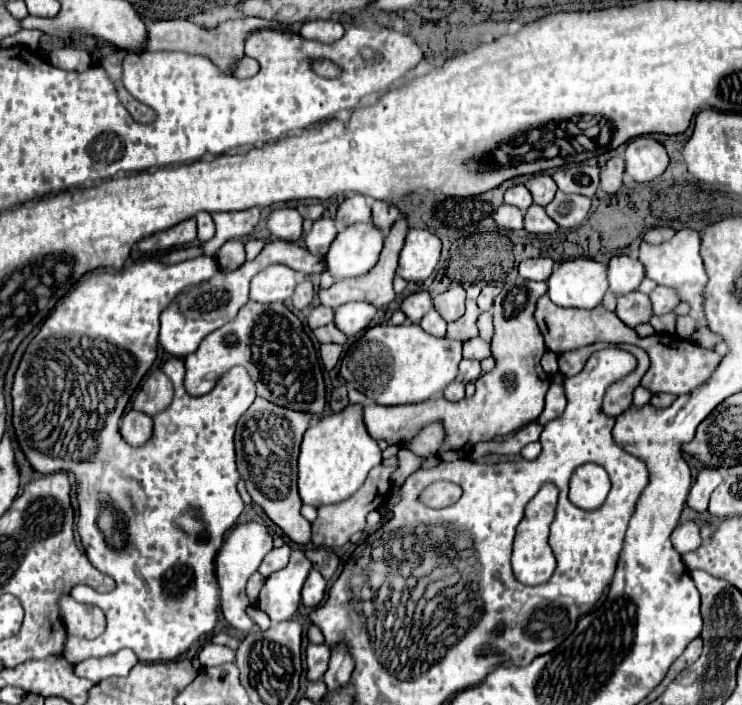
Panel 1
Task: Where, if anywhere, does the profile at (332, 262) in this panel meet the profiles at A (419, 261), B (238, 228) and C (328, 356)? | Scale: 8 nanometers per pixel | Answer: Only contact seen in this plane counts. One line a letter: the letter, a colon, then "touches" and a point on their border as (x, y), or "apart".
A: apart
B: apart
C: apart

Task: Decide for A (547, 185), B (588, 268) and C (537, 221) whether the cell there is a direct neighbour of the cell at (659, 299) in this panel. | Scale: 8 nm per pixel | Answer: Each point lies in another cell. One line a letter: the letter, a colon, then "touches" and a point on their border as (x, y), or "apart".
A: apart
B: apart
C: apart

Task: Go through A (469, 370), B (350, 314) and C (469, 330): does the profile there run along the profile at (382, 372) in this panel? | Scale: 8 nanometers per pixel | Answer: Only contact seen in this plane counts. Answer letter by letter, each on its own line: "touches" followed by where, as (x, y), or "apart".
A: touches (458, 368)
B: touches (364, 330)
C: touches (453, 339)

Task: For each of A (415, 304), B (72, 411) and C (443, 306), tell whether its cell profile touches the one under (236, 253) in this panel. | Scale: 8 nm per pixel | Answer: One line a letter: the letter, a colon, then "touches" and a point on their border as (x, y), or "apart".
A: apart
B: touches (217, 263)
C: apart

